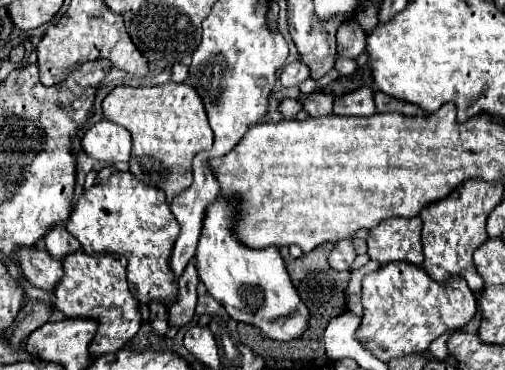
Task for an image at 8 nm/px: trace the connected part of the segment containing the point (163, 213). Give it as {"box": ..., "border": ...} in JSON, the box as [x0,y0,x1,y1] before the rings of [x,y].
{"box":[65,166,179,307],"border":[[[107,166],[99,170],[95,184],[79,196],[65,228],[81,242],[87,254],[111,252],[125,256],[129,262],[127,280],[130,291],[139,296],[137,300],[141,303],[156,301],[169,307],[175,302],[177,286],[169,268],[169,256],[179,234],[179,224],[169,210],[163,190],[143,186],[133,174]]]}

